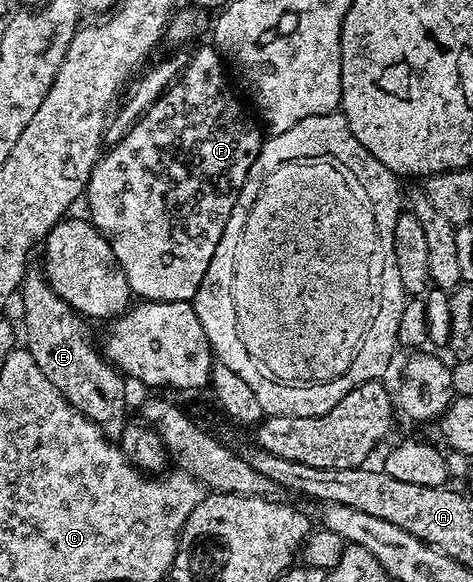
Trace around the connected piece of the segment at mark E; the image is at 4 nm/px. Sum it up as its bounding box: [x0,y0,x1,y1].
[19,273,127,440]

